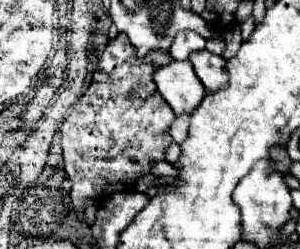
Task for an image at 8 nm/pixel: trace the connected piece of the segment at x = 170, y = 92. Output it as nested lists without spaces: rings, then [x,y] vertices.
[[[172,62],[158,68],[154,72],[154,82],[176,116],[190,116],[206,96],[206,88],[190,62]]]

